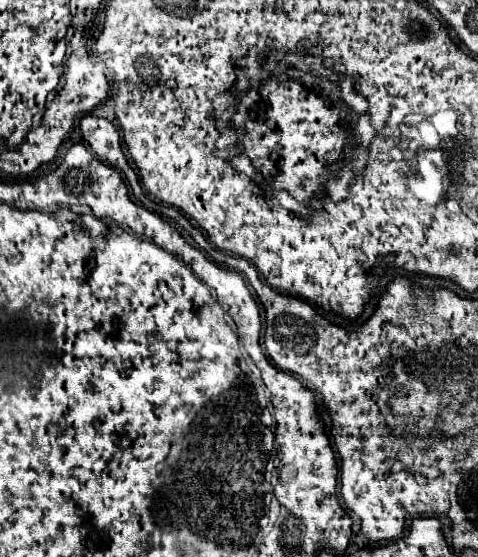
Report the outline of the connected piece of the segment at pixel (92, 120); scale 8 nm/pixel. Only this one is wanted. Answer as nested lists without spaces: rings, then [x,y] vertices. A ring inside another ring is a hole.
[[[83,116],[81,118],[81,132],[83,132],[83,138],[89,142],[91,150],[99,156],[99,158],[105,158],[107,164],[111,164],[113,168],[121,170],[131,186],[131,192],[133,196],[143,204],[147,206],[149,210],[155,210],[157,212],[157,204],[151,202],[145,192],[141,190],[139,182],[137,182],[137,174],[131,170],[131,166],[127,164],[127,158],[121,150],[121,144],[119,144],[119,132],[117,128],[105,120],[105,118],[97,118],[97,116]]]

